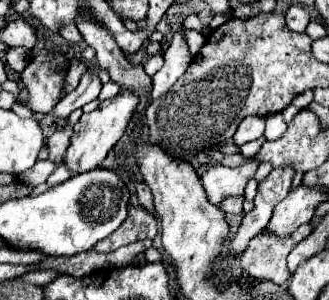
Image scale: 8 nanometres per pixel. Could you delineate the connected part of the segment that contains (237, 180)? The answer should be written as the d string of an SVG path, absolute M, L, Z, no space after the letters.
M247 160L245 164L237 168L225 168L225 166L213 166L209 168L201 180L203 188L213 204L219 204L223 198L229 196L243 196L245 184L255 176L257 160Z

